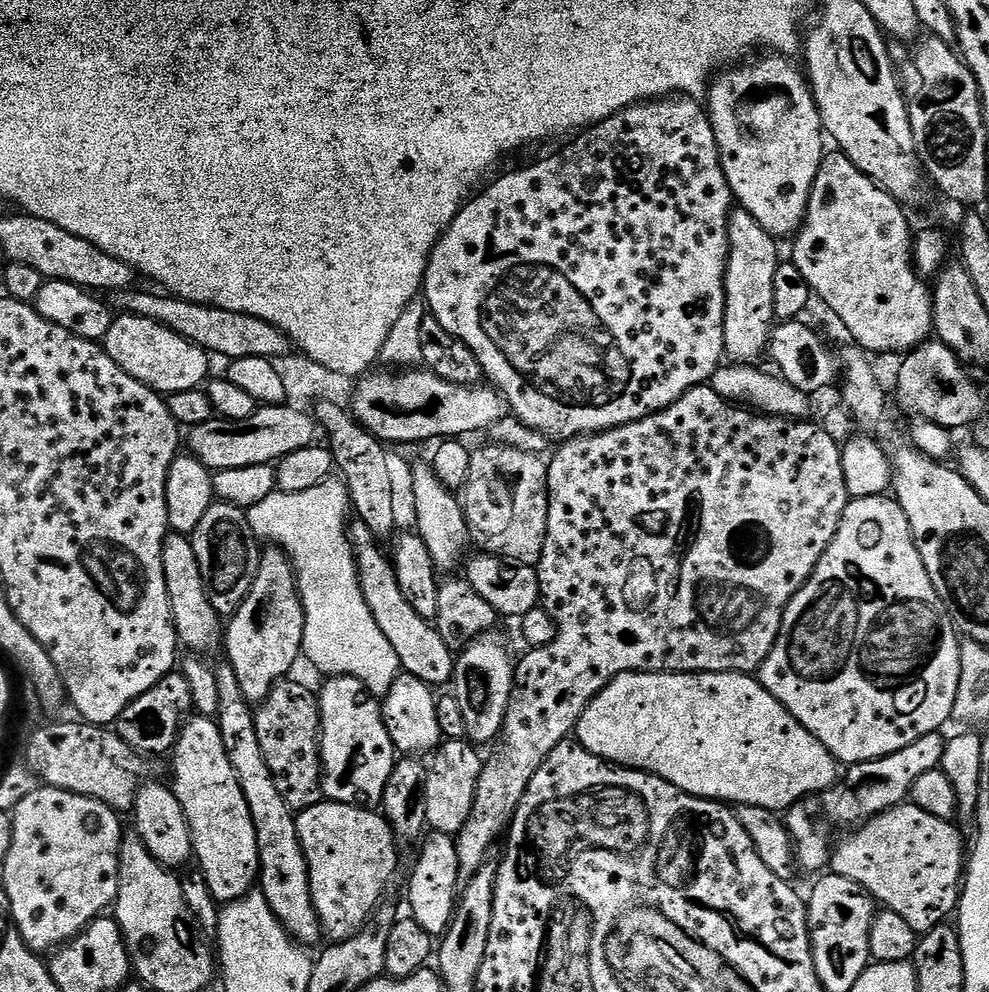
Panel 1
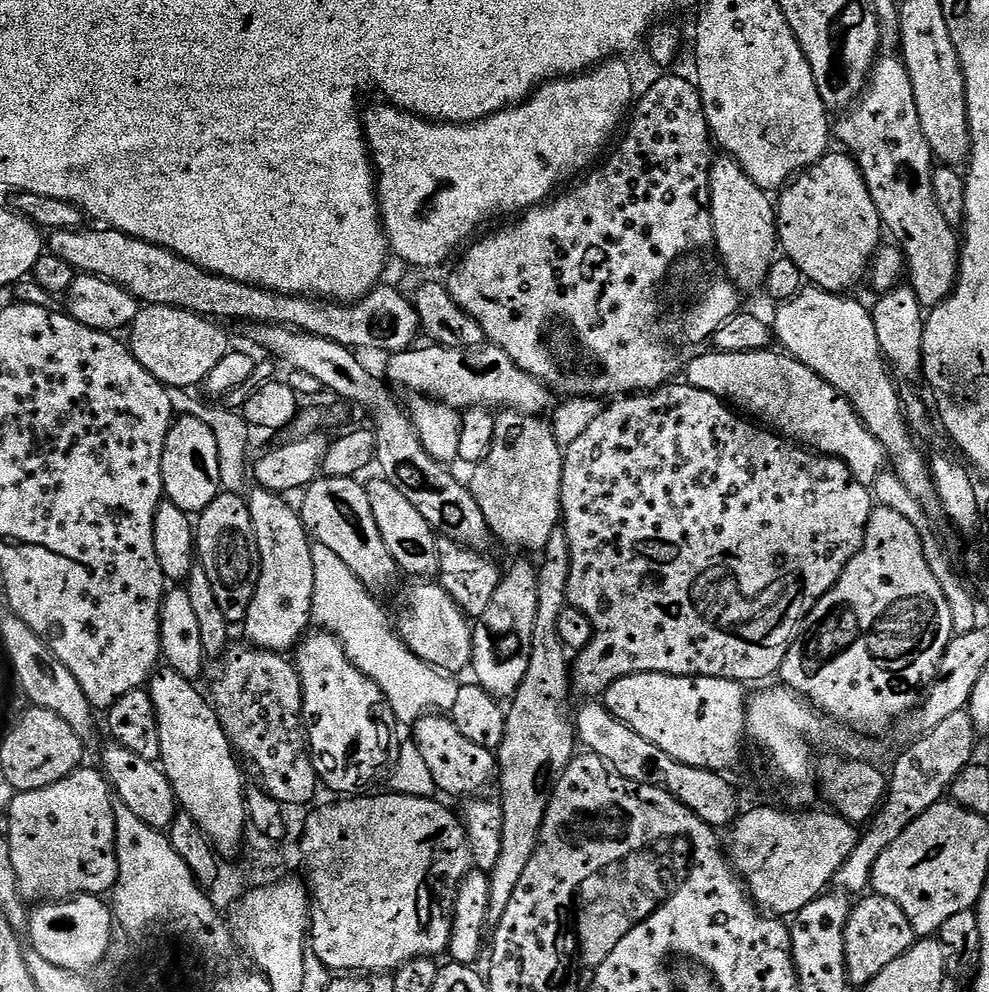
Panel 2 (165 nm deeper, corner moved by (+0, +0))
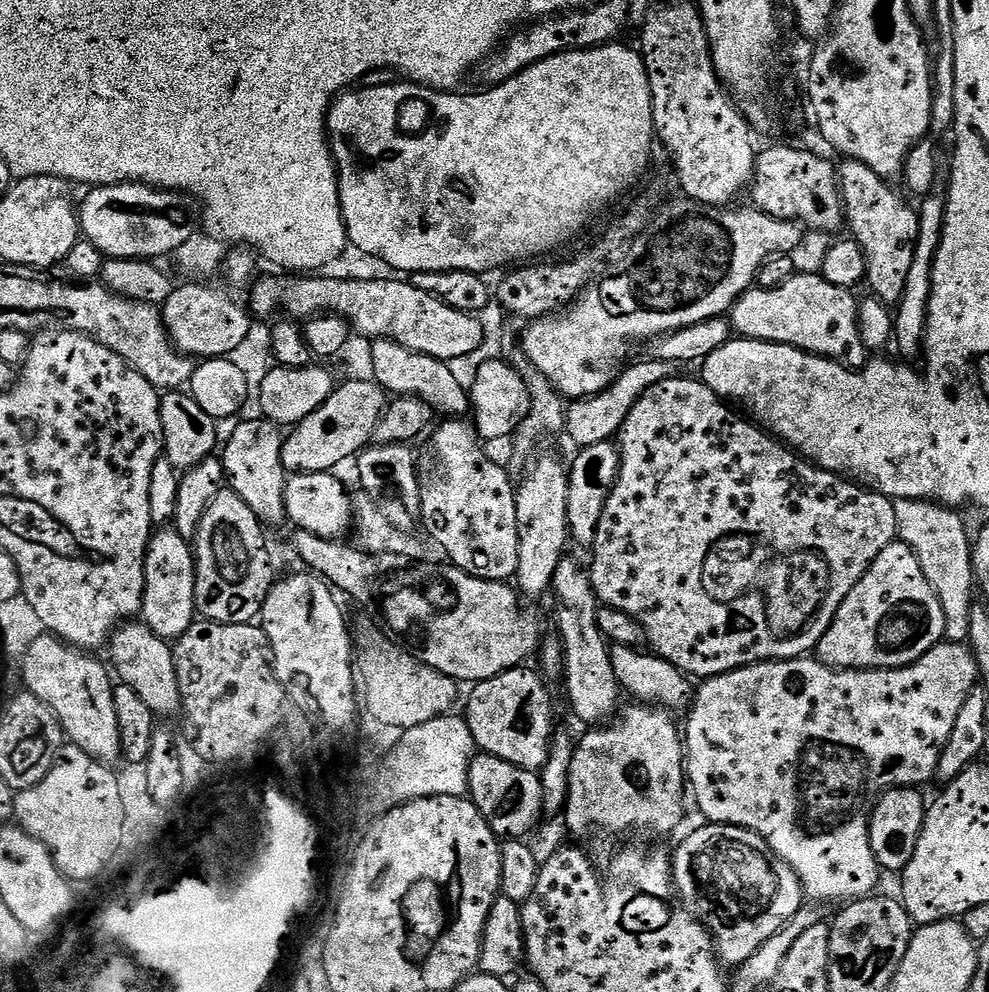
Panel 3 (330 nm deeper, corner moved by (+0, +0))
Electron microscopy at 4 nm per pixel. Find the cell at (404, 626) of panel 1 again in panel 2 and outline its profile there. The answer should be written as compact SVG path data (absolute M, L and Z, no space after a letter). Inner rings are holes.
M329 476L317 478L303 493L304 501L298 504L301 520L304 521L311 539L334 550L346 566L373 594L381 594L392 584L392 575L398 569L386 542L382 542L382 530L374 522L374 510L370 510L367 487L359 479L350 476Z

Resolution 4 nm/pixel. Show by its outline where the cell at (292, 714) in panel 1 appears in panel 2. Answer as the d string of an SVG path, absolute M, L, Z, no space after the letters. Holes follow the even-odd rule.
M241 642L241 644L233 643L228 647L219 664L220 669L216 672L216 681L212 684L212 692L210 691L210 700L217 714L220 715L224 732L231 740L233 749L245 761L248 759L256 767L256 772L264 783L261 784L263 791L272 795L280 805L310 805L309 803L316 796L318 777L304 731L304 691L300 685L300 673L296 671L295 663L287 655Z

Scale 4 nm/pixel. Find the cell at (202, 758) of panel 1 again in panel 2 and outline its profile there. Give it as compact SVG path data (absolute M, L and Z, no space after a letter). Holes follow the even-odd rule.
M170 667L151 677L150 695L156 707L160 739L158 763L176 791L179 807L204 831L216 855L236 858L241 855L244 824L249 821L241 761L224 732L220 715L209 697L196 687Z

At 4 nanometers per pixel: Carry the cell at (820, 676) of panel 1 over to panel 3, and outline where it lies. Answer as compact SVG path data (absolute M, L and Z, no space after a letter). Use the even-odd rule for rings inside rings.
M893 542L874 558L854 590L846 594L830 630L814 652L821 662L837 670L904 668L945 639L945 626L942 602L926 580L916 553L903 542Z

